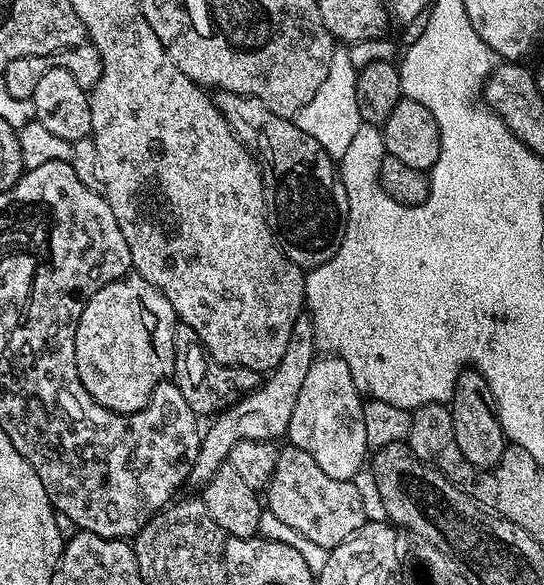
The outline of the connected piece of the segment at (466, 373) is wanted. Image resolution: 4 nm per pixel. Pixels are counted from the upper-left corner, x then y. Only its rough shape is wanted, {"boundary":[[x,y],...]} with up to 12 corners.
{"boundary":[[460,370],[450,408],[454,439],[478,471],[502,459],[506,438],[490,387]]}

